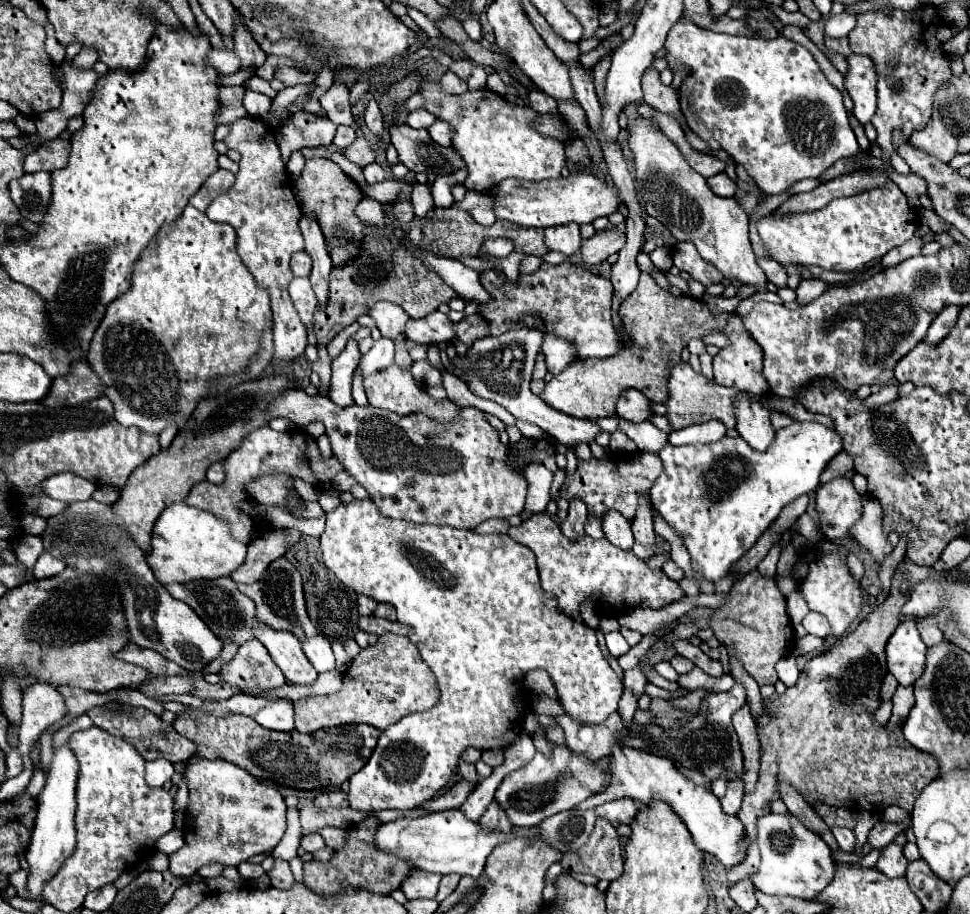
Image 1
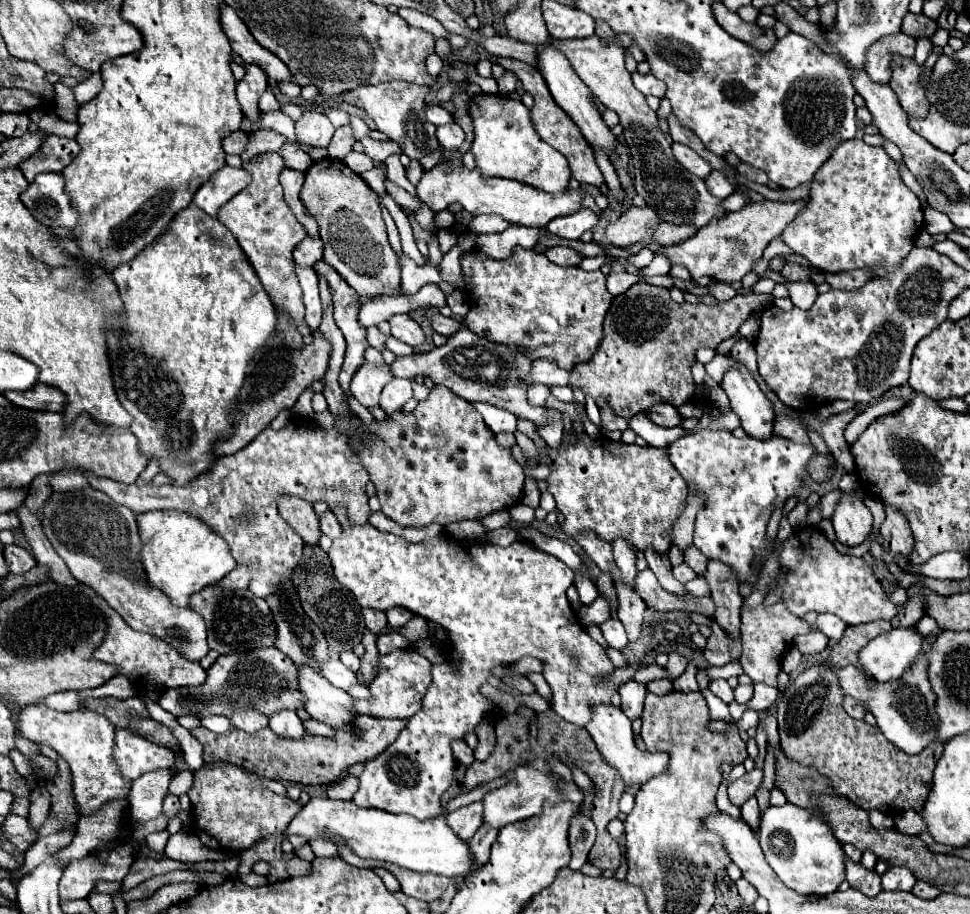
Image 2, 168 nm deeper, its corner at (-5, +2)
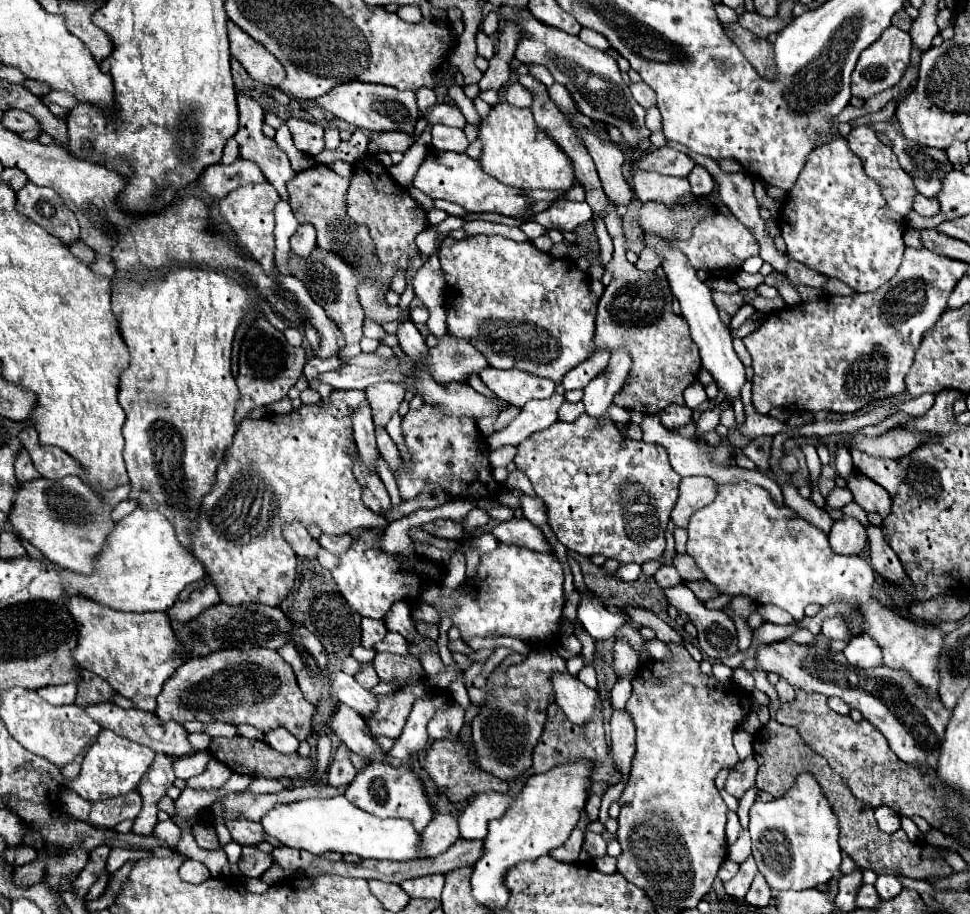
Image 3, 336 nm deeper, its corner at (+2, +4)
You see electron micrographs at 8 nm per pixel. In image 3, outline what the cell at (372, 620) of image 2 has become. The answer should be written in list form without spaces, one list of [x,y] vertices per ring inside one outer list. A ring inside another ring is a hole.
[[[363,619],[361,621],[361,631],[363,631],[363,639],[361,639],[361,645],[365,649],[373,649],[375,643],[379,643],[385,633],[387,633],[387,627],[383,621],[375,621],[375,619]]]

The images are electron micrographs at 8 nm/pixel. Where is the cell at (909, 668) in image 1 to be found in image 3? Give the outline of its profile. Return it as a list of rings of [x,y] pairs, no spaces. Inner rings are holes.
[[[857,635],[849,641],[849,645],[843,649],[843,655],[853,667],[869,669],[881,665],[881,649],[877,643],[873,643],[865,635]]]

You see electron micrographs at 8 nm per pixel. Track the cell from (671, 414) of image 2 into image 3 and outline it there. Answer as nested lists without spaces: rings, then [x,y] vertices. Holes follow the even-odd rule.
[[[669,405],[665,411],[659,413],[659,419],[667,429],[675,431],[675,429],[681,429],[687,423],[691,423],[693,421],[691,415],[693,415],[693,411],[685,405]]]

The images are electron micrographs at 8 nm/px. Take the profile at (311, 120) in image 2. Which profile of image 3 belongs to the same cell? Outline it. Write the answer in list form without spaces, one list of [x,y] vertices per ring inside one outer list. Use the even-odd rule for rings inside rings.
[[[293,117],[287,119],[287,127],[289,127],[293,143],[295,143],[295,147],[299,151],[315,157],[317,153],[321,153],[325,149],[323,127],[307,123],[307,121],[301,121],[301,119],[293,119]]]

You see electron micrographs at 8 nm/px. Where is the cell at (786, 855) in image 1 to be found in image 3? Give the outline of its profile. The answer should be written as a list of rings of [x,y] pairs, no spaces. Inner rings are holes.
[[[799,773],[783,797],[769,803],[753,803],[749,817],[753,857],[773,891],[813,889],[839,873],[839,821],[811,773]]]

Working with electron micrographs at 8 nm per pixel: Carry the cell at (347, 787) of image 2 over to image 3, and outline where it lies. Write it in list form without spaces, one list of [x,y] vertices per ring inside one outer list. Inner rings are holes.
[[[341,743],[341,745],[337,747],[337,753],[335,753],[331,765],[329,765],[329,777],[327,777],[327,781],[329,781],[333,787],[349,785],[349,783],[355,779],[357,771],[355,771],[349,755],[351,755],[351,751],[347,749],[345,743]]]

